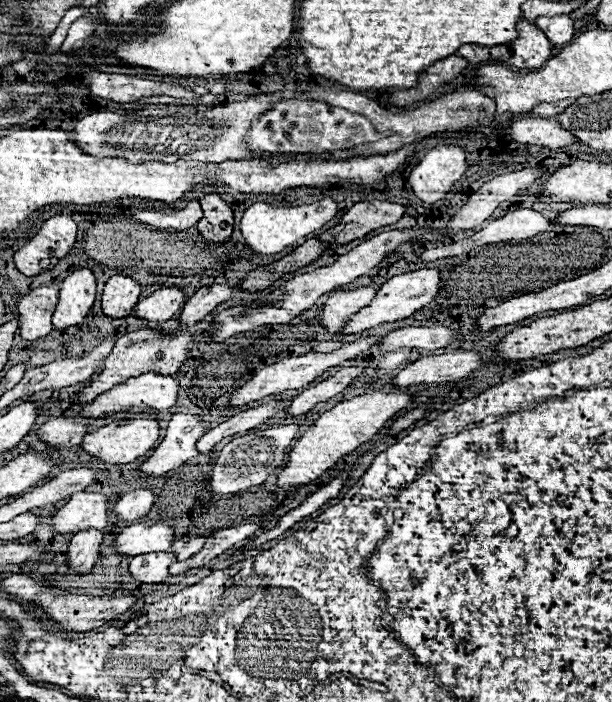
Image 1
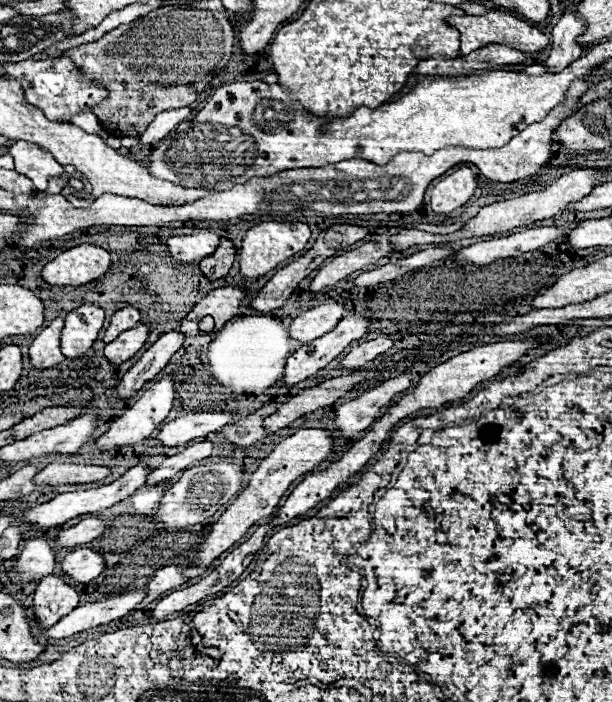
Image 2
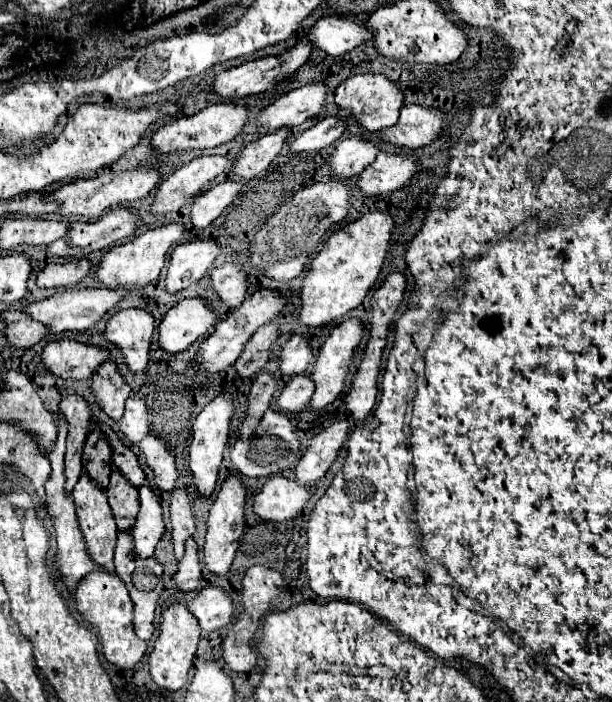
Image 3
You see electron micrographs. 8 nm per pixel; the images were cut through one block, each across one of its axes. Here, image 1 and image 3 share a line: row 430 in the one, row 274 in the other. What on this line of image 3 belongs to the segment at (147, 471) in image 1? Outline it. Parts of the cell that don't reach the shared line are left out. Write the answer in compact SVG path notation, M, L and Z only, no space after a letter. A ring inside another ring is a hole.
M198 240L176 246L170 256L166 274L166 292L178 294L180 290L202 280L218 256L218 244L214 240Z

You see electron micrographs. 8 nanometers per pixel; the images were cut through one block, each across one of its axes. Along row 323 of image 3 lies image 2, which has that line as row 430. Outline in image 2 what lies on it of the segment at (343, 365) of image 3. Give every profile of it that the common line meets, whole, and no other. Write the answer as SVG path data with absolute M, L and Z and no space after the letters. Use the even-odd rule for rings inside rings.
M408 374L388 378L380 386L366 390L358 398L342 404L336 410L336 428L342 436L356 436L358 432L372 426L372 422L378 418L380 408L388 406L396 396L408 392L412 386L412 380Z

